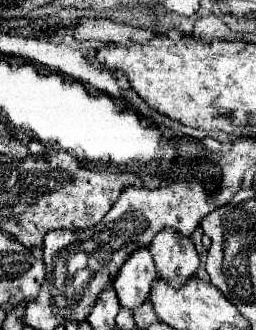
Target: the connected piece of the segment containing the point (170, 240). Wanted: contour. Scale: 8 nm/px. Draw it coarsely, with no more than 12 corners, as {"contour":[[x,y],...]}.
{"contour":[[161,231],[149,245],[161,281],[179,289],[199,255],[187,237]]}

